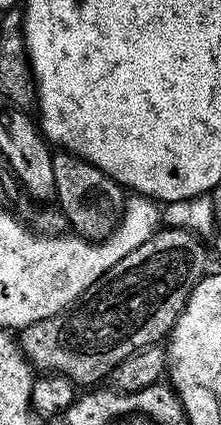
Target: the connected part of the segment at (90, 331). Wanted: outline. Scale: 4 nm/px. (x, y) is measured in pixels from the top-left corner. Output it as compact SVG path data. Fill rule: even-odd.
M161 229L142 249L134 249L126 261L118 261L103 280L91 287L78 302L61 315L25 327L18 342L25 359L37 372L64 375L81 388L88 389L109 378L117 367L134 353L163 344L171 336L186 309L192 290L202 278L204 263L200 260L201 240L189 231Z

